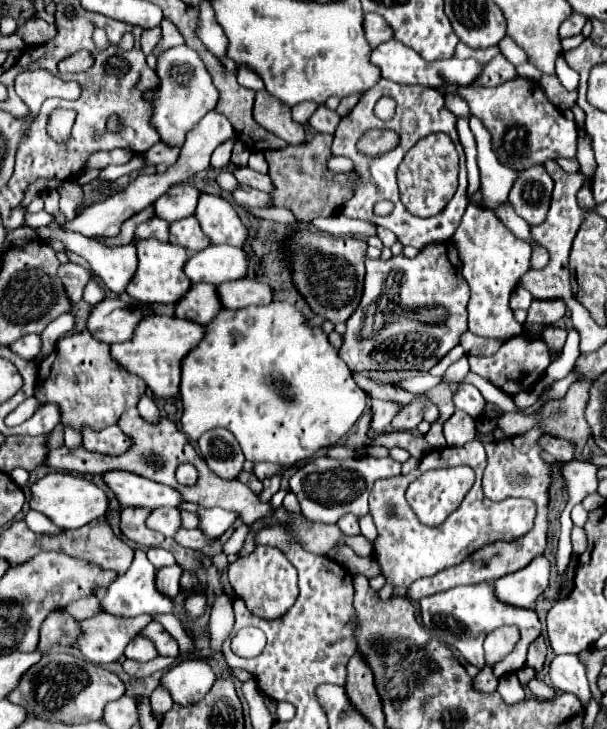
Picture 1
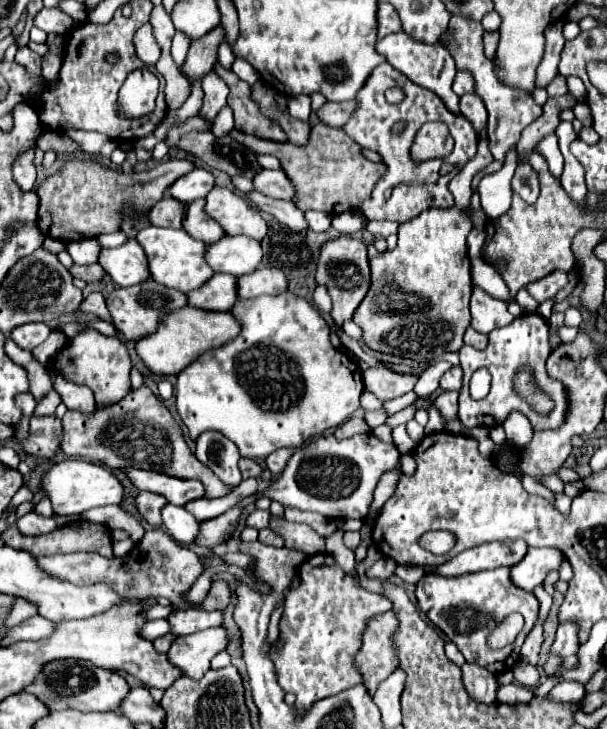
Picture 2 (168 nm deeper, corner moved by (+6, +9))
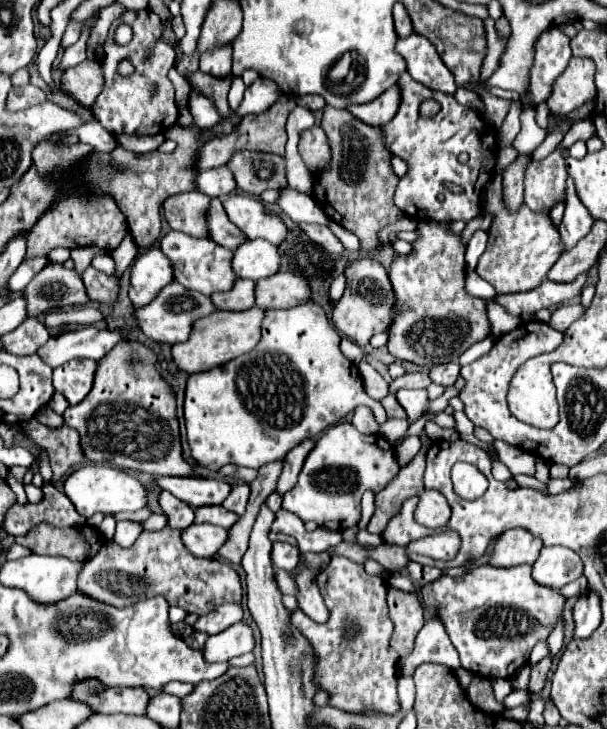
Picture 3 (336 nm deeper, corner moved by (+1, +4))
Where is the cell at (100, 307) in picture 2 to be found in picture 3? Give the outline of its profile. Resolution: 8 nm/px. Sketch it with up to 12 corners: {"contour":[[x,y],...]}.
{"contour":[[130,234],[112,253],[114,276],[121,278],[138,254]]}

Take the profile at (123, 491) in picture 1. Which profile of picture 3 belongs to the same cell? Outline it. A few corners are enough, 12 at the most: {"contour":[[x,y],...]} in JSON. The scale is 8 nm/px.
{"contour":[[197,476],[157,478],[191,508],[221,504],[231,484]]}

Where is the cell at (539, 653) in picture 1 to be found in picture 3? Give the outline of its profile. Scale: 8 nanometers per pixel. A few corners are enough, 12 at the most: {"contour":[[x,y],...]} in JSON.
{"contour":[[543,660],[531,670],[529,696],[543,692],[551,660]]}

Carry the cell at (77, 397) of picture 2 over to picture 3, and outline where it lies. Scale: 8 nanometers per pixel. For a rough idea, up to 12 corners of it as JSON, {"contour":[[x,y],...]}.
{"contour":[[77,358],[53,370],[53,386],[79,404],[93,386],[97,362]]}

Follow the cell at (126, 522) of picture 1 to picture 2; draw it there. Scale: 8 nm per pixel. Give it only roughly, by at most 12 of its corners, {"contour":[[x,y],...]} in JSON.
{"contour":[[138,493],[136,509],[152,527],[162,527],[160,509],[166,499]]}

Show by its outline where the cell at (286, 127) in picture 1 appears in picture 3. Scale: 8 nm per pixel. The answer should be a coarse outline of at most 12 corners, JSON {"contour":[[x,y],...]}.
{"contour":[[321,126],[303,132],[299,154],[313,174],[331,160]]}

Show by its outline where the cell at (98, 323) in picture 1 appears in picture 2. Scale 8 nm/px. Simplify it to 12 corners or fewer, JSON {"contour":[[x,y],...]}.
{"contour":[[144,281],[114,289],[106,307],[116,331],[138,341],[186,295]]}

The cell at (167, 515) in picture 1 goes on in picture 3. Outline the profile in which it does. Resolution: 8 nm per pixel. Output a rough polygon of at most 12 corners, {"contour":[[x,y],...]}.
{"contour":[[191,524],[181,538],[191,554],[213,558],[227,530]]}

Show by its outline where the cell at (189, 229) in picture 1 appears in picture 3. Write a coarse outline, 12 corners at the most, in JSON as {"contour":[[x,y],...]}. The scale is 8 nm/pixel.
{"contour":[[217,198],[209,208],[209,234],[229,250],[247,236],[227,218]]}

